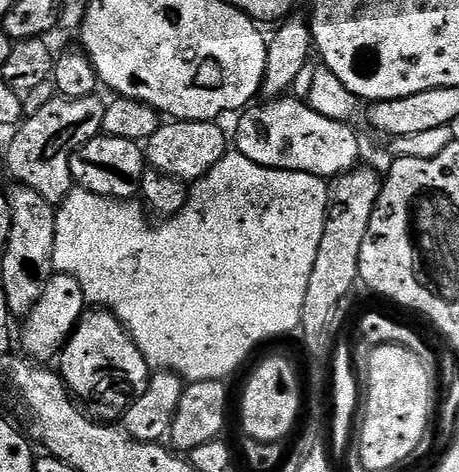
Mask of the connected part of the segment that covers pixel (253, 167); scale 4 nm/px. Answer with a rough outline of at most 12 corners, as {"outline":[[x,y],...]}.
{"outline":[[237,150],[151,228],[76,187],[52,269],[152,370],[296,331],[324,177]]}

